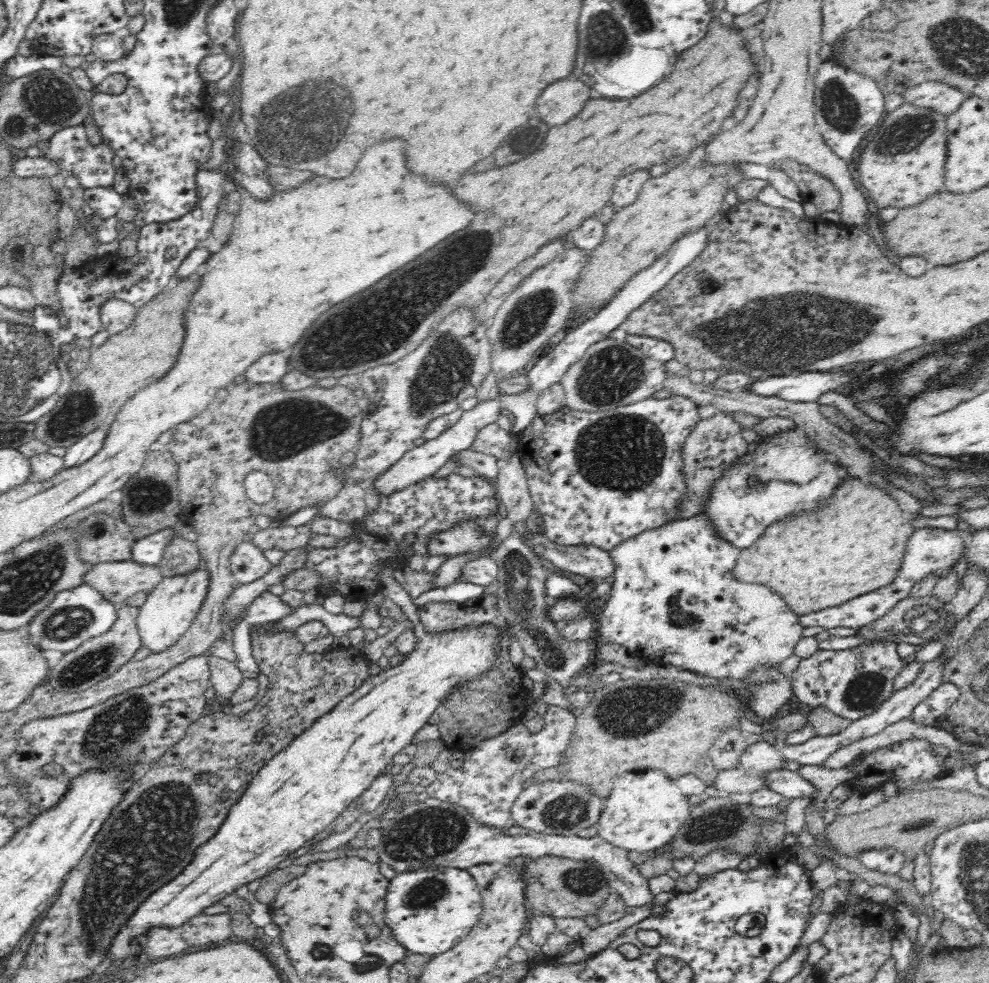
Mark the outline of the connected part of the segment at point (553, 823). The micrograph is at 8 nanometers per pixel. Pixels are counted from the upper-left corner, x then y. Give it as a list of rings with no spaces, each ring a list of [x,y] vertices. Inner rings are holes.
[[[572,780],[534,782],[523,788],[511,806],[511,817],[516,825],[536,831],[537,833],[580,836],[582,830],[596,826],[604,808],[600,800],[587,786]]]

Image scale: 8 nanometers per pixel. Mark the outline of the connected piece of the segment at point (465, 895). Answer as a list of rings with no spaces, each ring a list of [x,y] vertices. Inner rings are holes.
[[[422,867],[396,873],[389,880],[384,920],[394,939],[415,954],[443,954],[456,946],[482,914],[480,888],[467,869]],[[476,914],[476,916],[472,916]]]

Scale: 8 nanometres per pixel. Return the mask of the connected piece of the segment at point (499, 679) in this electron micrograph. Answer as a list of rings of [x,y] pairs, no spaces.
[[[502,647],[493,665],[481,677],[468,681],[444,698],[440,712],[428,719],[429,724],[439,728],[445,747],[452,751],[473,749],[480,742],[499,736],[522,721],[528,709],[528,691],[523,684],[525,670],[514,666],[508,653],[508,649]]]

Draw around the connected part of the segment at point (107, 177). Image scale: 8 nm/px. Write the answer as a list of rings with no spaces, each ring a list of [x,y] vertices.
[[[84,124],[63,128],[60,132],[56,132],[52,138],[49,138],[49,146],[43,155],[58,163],[58,170],[64,176],[71,173],[75,174],[79,178],[80,186],[84,189],[112,187],[114,184],[116,172],[112,163],[114,152],[106,142],[92,145],[88,141]]]

